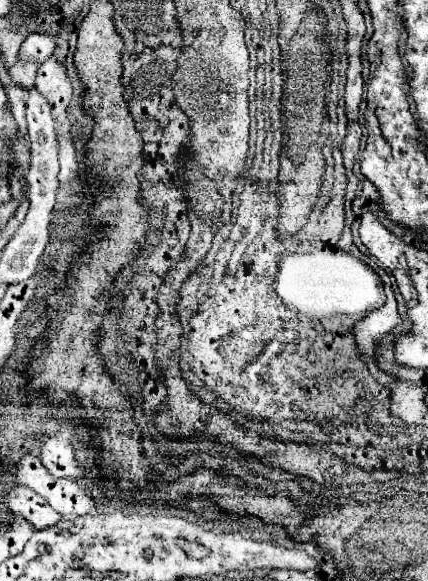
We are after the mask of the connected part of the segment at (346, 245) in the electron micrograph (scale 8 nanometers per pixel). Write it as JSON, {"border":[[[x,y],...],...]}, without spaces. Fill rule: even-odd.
{"border":[[[346,226],[346,230],[344,230],[344,234],[342,234],[342,238],[340,238],[340,244],[338,244],[344,252],[348,252],[348,254],[354,254],[356,258],[360,258],[362,256],[362,252],[354,246],[354,242],[352,242],[352,234],[350,234],[350,226]]]}

